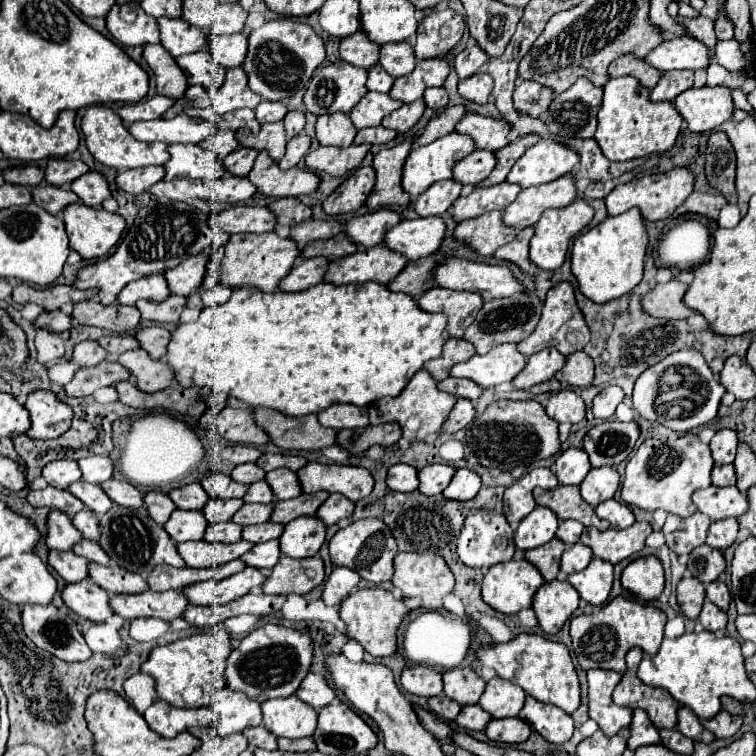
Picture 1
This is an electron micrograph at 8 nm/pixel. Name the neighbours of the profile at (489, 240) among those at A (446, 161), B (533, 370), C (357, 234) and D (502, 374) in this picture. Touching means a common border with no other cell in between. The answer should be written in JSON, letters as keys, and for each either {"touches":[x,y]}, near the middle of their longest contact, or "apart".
{"A":"apart","B":"apart","C":"apart","D":"apart"}

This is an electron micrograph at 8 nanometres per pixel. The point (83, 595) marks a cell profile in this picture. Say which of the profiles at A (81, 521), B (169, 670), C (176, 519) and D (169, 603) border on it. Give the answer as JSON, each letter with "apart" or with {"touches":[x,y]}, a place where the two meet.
{"A":"apart","B":"apart","C":"apart","D":{"touches":[109,604]}}

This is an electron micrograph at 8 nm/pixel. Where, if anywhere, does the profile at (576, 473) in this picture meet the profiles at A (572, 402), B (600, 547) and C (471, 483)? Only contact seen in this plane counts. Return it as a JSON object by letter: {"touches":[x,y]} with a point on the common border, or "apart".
{"A":"apart","B":"apart","C":"apart"}

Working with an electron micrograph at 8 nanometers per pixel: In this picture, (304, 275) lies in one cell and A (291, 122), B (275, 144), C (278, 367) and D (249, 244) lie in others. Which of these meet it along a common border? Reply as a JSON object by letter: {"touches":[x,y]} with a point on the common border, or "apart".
{"A":"apart","B":"apart","C":{"touches":[300,290]},"D":{"touches":[286,274]}}

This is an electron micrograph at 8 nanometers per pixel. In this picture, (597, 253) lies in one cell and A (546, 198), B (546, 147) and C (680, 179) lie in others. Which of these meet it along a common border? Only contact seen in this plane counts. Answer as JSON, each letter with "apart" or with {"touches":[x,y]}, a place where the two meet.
{"A":"apart","B":"apart","C":{"touches":[628,210]}}

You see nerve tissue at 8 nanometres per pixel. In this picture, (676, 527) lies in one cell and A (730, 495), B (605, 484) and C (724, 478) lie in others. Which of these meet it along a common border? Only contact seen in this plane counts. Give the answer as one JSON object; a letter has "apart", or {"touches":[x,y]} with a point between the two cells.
{"A":{"touches":[704,514]},"B":"apart","C":"apart"}

